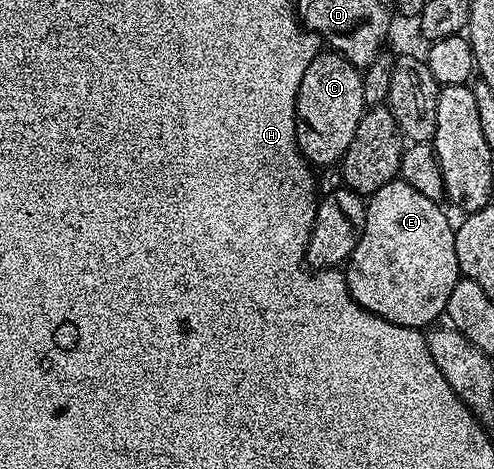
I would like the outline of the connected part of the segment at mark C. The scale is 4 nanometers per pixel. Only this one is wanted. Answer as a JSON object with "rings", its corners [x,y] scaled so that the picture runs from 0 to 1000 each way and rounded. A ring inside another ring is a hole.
{"rings":[[[648,111],[623,136],[615,154],[615,171],[607,171],[607,196],[599,196],[599,256],[603,258],[603,322],[615,330],[630,356],[650,358],[690,348],[704,324],[704,307],[713,307],[713,290],[721,290],[721,264],[729,264],[733,245],[745,228],[737,213],[735,151],[717,141],[694,115]]]}

